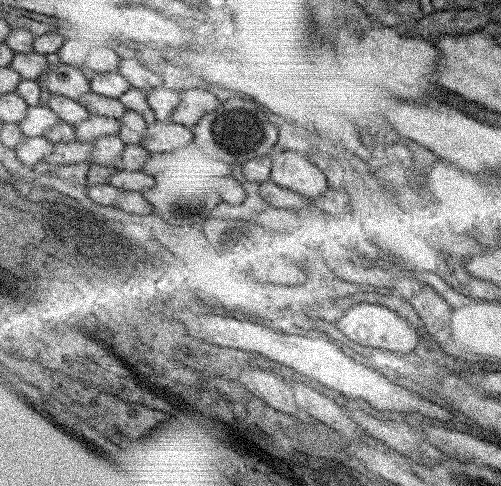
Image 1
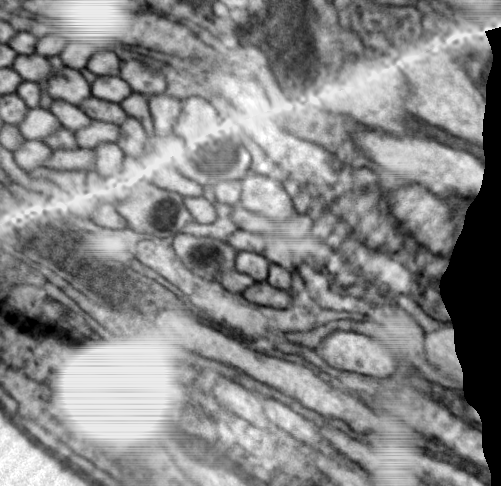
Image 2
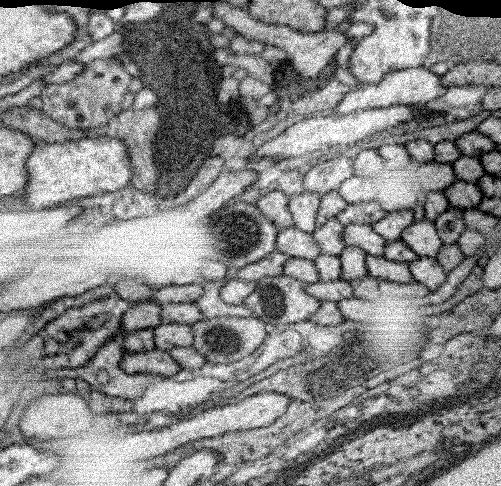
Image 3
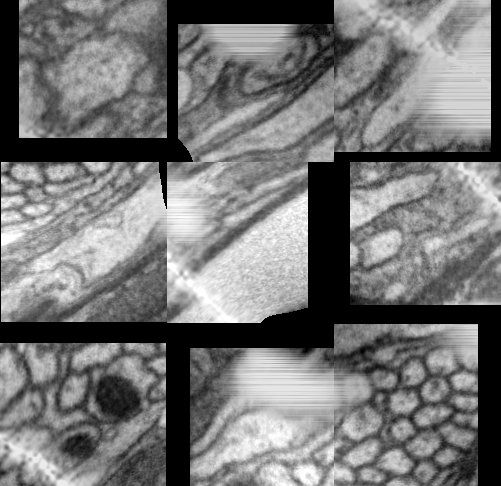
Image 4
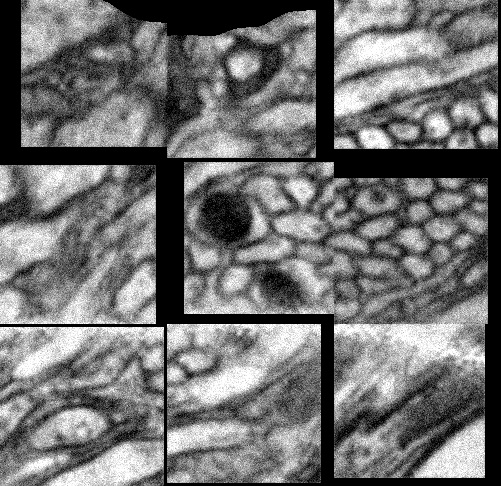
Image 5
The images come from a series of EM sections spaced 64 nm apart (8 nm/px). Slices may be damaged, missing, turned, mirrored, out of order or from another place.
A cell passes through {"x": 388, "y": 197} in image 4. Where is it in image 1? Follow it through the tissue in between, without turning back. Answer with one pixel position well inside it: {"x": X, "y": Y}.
{"x": 318, "y": 360}

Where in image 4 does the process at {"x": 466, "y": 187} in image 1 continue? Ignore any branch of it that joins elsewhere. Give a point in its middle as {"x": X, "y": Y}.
{"x": 365, "y": 64}

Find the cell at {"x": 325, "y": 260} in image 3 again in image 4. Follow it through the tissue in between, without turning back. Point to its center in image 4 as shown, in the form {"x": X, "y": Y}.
{"x": 7, "y": 183}

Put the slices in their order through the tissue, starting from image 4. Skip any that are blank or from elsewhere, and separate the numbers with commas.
4, 5, 1, 2, 3

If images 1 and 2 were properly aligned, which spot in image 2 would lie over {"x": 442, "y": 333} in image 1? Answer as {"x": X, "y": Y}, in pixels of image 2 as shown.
{"x": 416, "y": 359}

